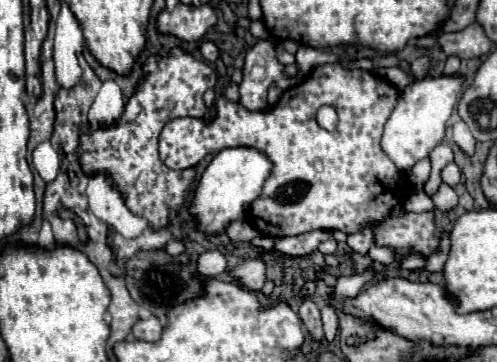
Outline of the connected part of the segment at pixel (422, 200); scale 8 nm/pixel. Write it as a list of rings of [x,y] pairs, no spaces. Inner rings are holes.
[[[412,191],[412,193],[406,195],[404,211],[420,213],[420,211],[432,211],[432,209],[434,209],[434,203],[432,203],[432,199],[424,191]]]

